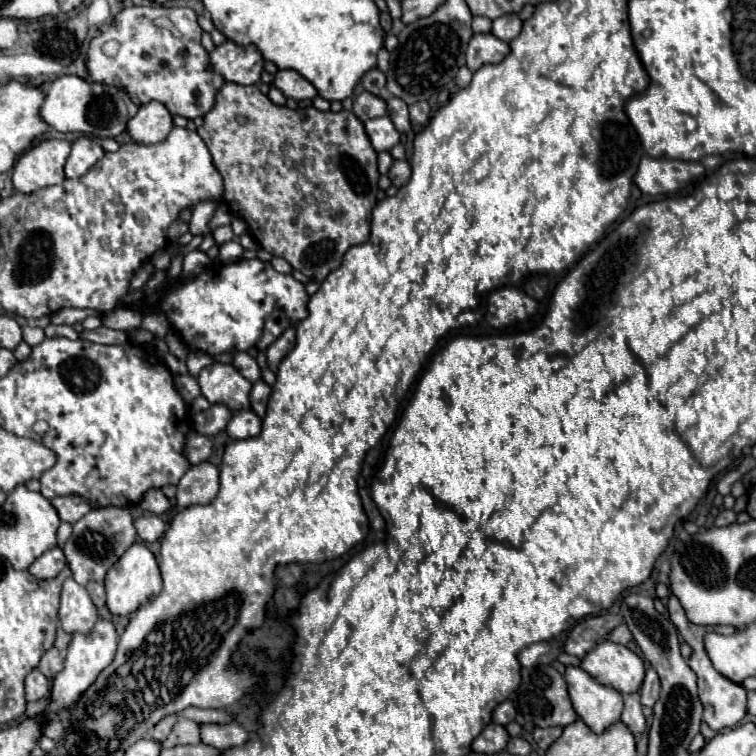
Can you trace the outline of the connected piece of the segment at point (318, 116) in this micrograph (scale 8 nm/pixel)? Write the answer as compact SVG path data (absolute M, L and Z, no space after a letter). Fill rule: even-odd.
M225 82L215 96L215 106L205 114L205 124L201 128L197 128L197 134L205 140L209 152L213 156L213 164L223 178L223 200L227 202L231 214L235 214L247 222L251 236L255 238L255 242L261 248L265 248L273 256L285 258L295 270L303 272L307 278L311 278L315 282L323 282L329 272L339 268L343 254L351 246L357 246L357 244L363 244L369 240L371 210L377 202L377 190L379 190L377 188L377 180L379 180L377 152L373 150L373 146L369 142L363 122L353 112L345 112L345 110L341 110L337 114L335 112L321 112L313 106L309 106L305 110L291 110L287 106L275 106L265 94L261 94L261 90L257 86L237 86L233 82Z

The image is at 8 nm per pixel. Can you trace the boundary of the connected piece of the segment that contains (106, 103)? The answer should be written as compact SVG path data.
M59 76L51 84L45 86L47 98L41 106L41 116L43 120L59 130L59 132L83 132L91 134L95 138L115 138L127 130L127 122L131 118L129 114L129 104L131 98L123 88L117 86L107 86L103 82L89 82L79 76Z

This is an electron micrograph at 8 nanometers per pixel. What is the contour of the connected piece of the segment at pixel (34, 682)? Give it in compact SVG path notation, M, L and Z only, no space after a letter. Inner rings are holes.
M35 668L27 674L25 678L25 694L27 694L27 700L33 702L33 700L41 700L45 696L49 696L51 692L51 684L49 680Z

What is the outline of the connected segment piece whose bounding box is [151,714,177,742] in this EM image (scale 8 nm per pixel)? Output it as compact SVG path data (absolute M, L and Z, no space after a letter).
M169 716L169 718L163 718L155 728L153 728L153 732L151 732L151 736L157 740L157 742L163 742L167 736L169 736L169 732L171 732L171 728L175 726L175 722L177 722L177 716Z

